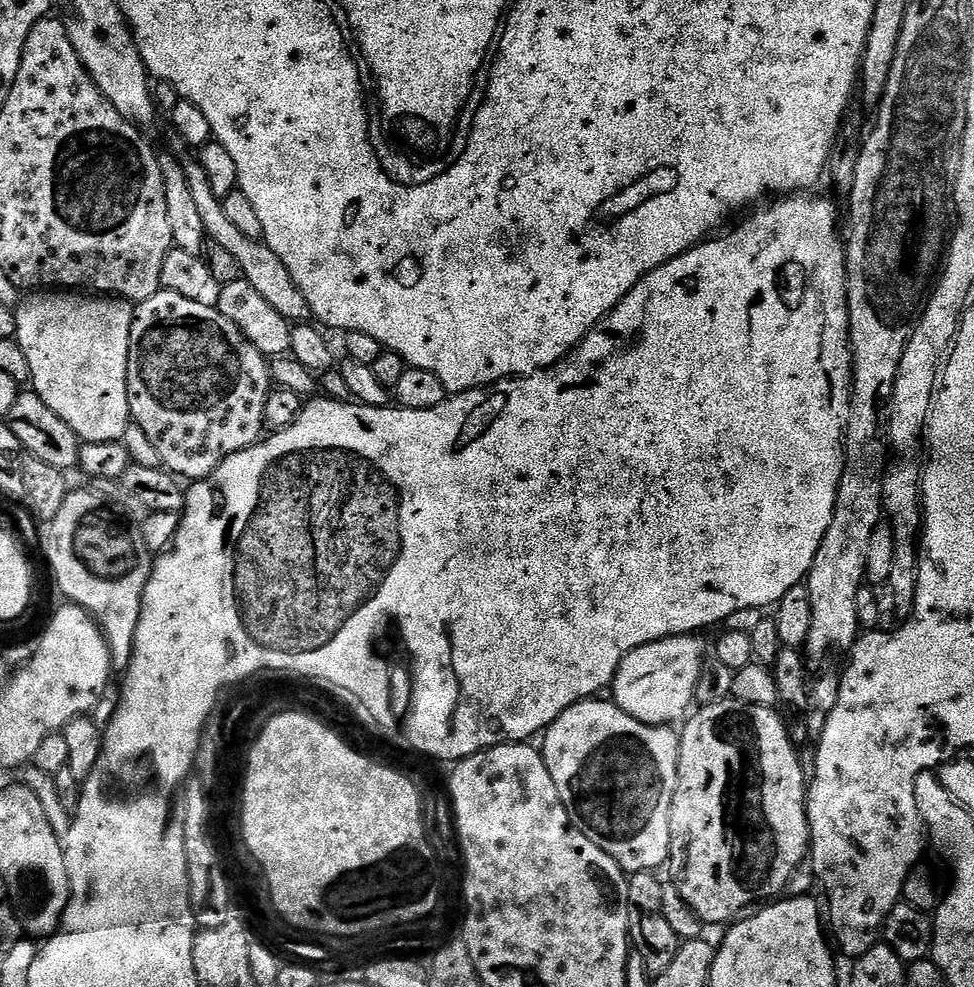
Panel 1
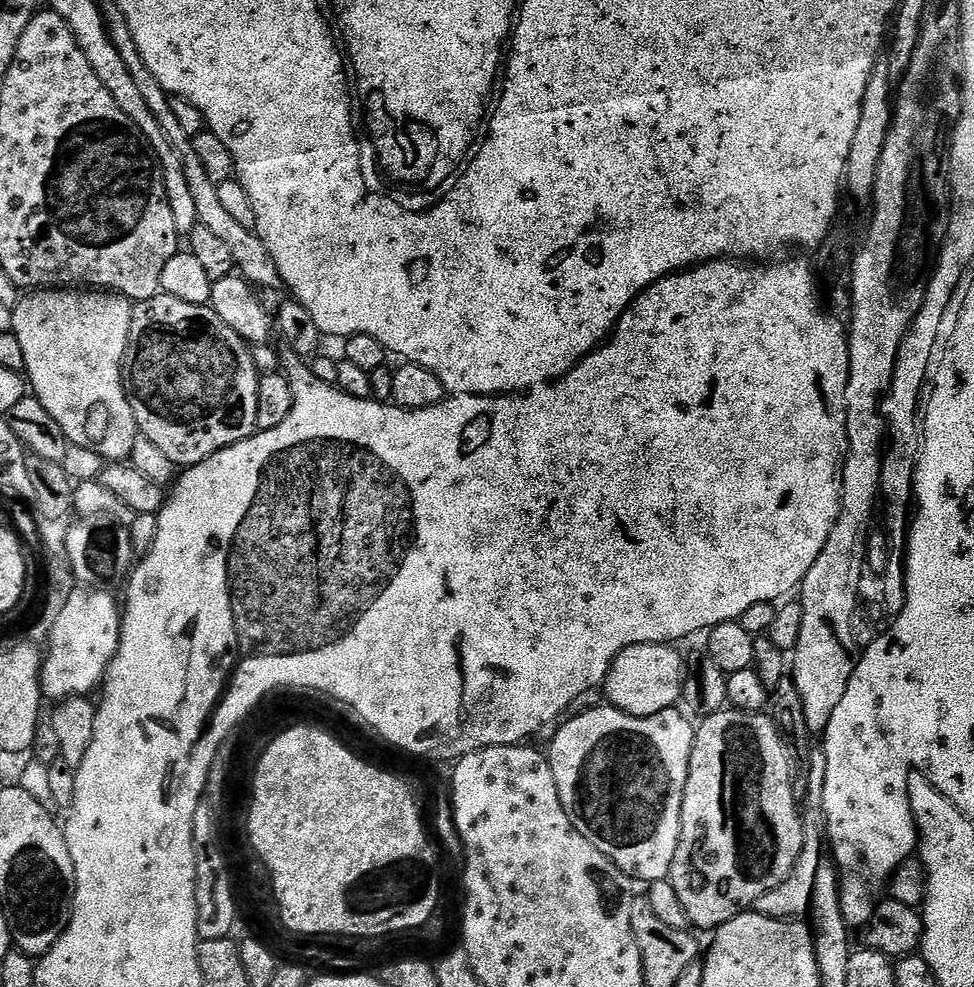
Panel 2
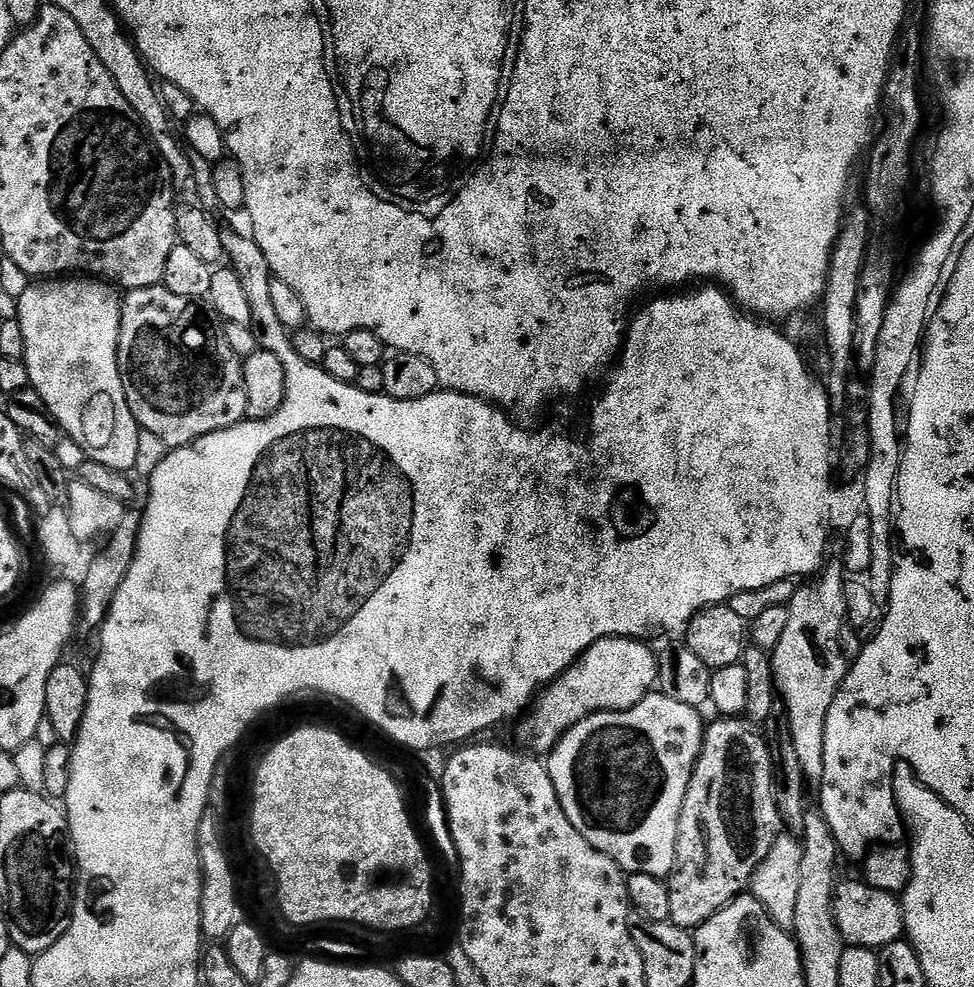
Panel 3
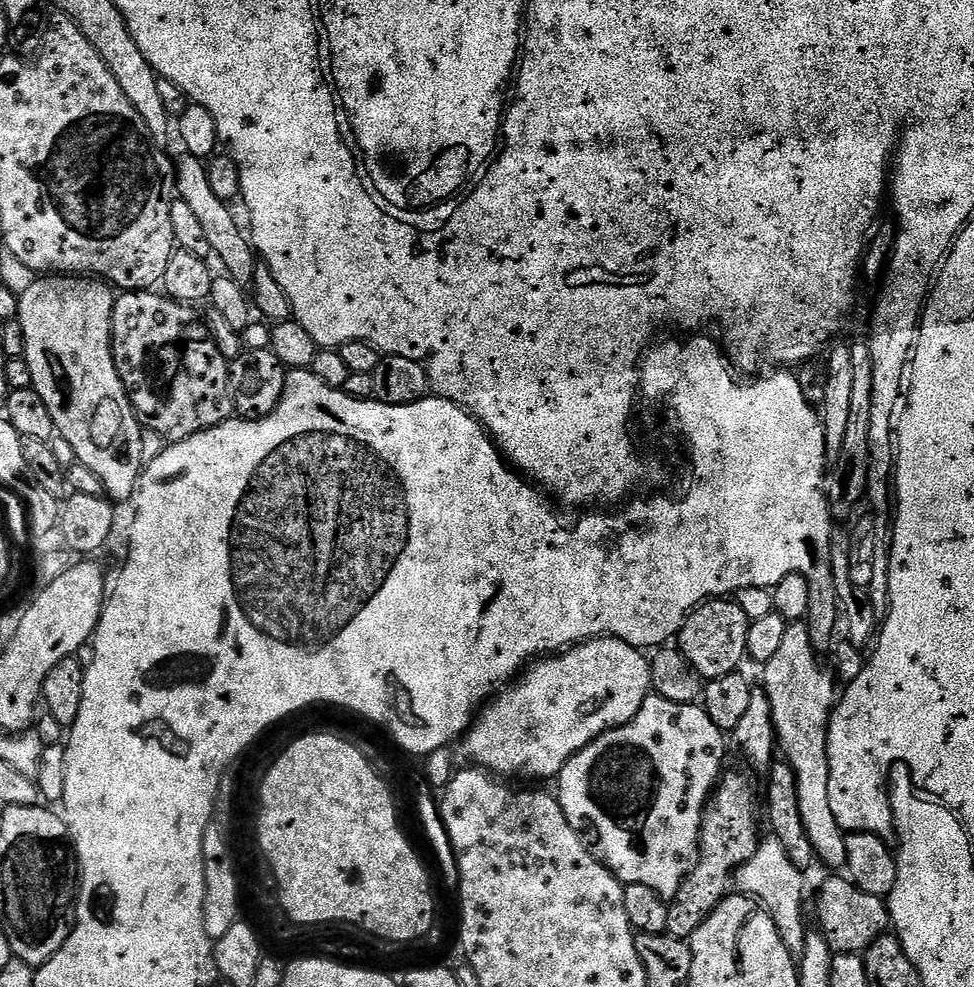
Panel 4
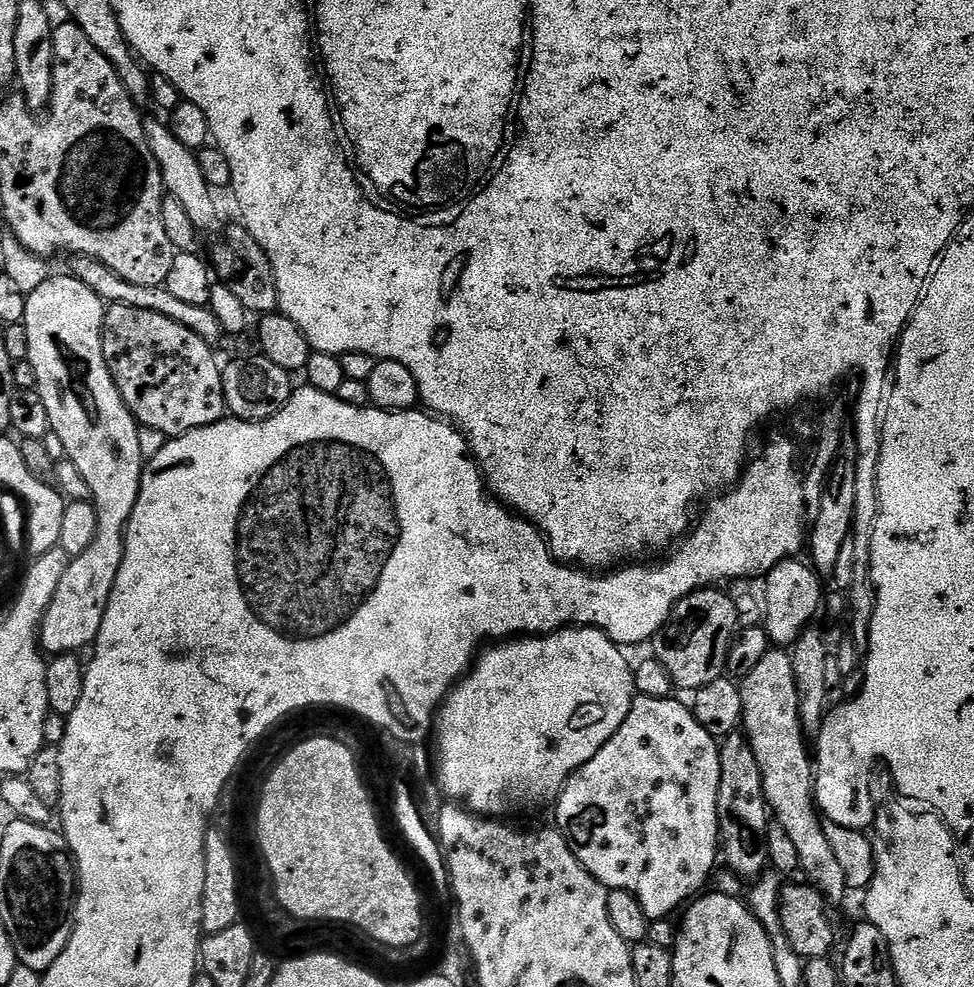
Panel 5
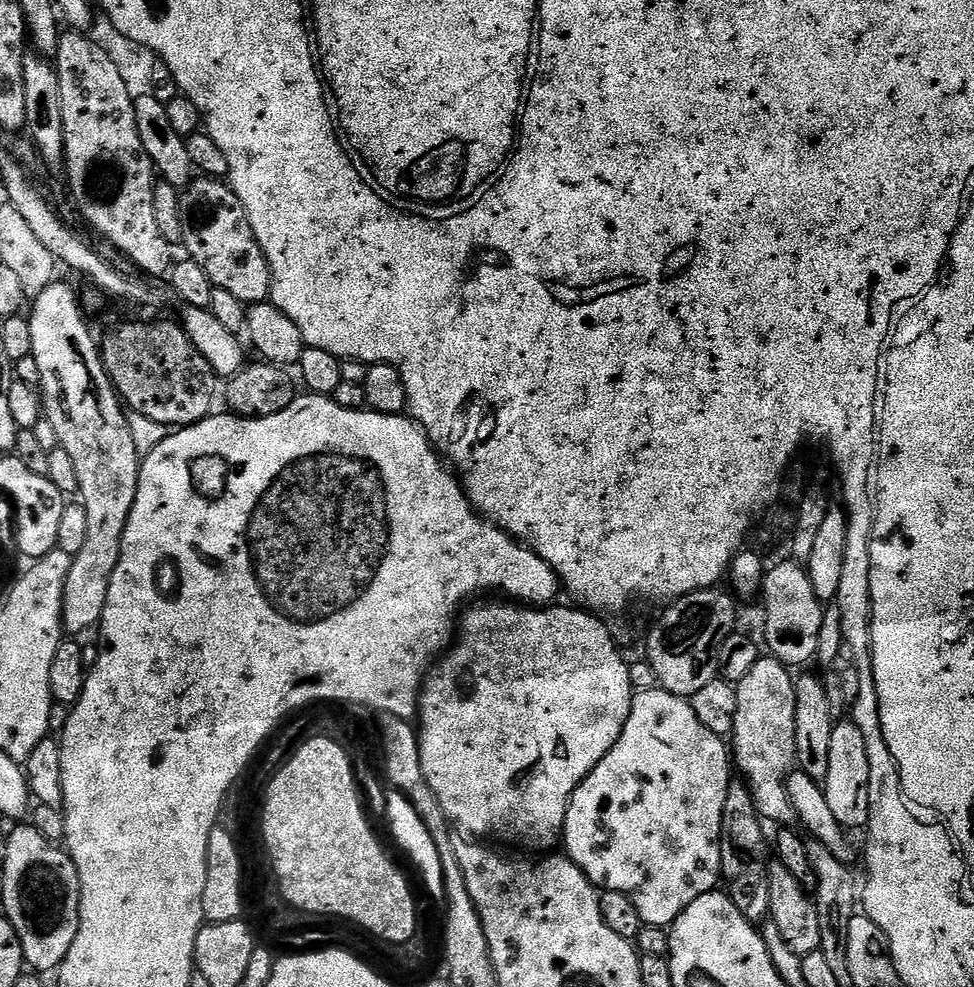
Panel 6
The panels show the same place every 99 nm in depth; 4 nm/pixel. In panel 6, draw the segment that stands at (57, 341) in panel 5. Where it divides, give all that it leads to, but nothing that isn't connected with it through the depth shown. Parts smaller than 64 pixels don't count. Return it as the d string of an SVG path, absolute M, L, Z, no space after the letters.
M53 282L31 301L30 310L31 308L32 314L27 317L32 339L30 360L36 363L36 372L40 375L38 391L44 401L44 416L54 426L59 447L64 448L74 462L74 470L80 484L78 492L79 495L84 495L82 503L88 515L86 542L80 553L72 557L70 574L64 587L64 632L76 634L72 632L84 632L87 628L95 629L104 613L106 594L110 590L110 578L118 566L126 522L130 518L130 510L134 506L138 490L142 459L135 452L125 405L116 395L112 380L100 360L97 337L94 338L88 333L88 324L84 321L86 312L78 299L78 292L76 296L70 285Z

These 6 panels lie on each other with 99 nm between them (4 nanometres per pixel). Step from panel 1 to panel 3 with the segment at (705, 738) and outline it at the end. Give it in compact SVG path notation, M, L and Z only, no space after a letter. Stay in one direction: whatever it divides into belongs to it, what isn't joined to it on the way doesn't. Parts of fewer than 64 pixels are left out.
M716 718L707 725L702 767L695 773L697 785L704 787L704 805L700 808L700 836L679 853L676 871L667 881L670 894L671 923L680 928L699 930L719 915L723 908L735 903L751 889L763 860L775 848L785 831L778 798L778 760L769 741L759 736L755 727L740 718Z

